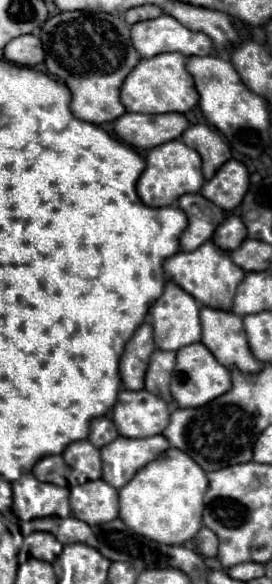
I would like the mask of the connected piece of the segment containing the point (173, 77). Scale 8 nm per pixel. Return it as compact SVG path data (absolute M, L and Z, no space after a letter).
M162 53L150 59L140 59L120 87L120 101L132 113L186 113L198 105L192 75L186 71L182 53Z

